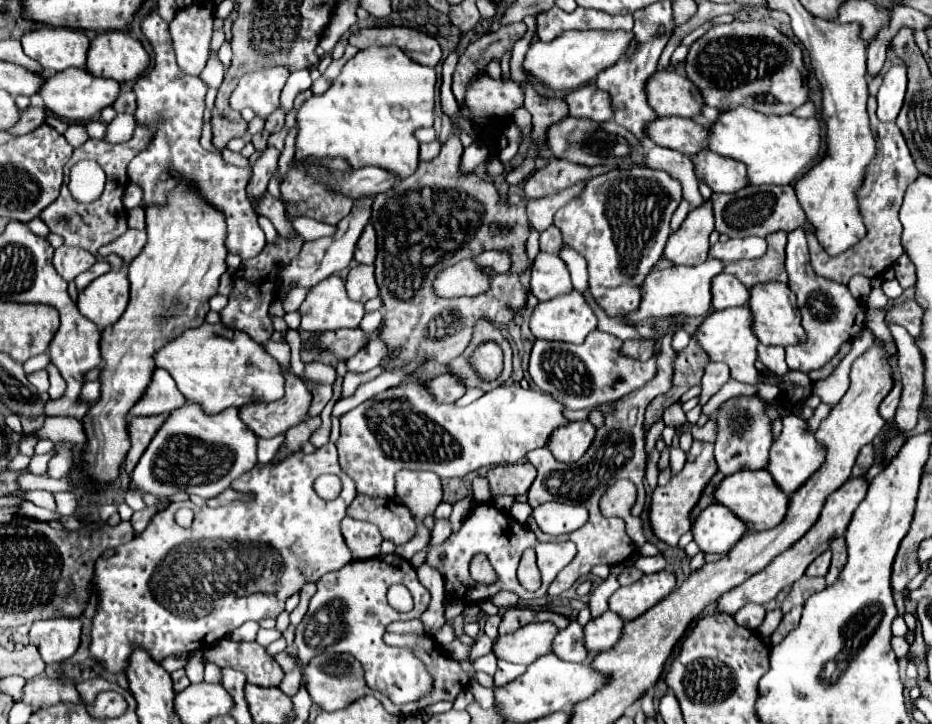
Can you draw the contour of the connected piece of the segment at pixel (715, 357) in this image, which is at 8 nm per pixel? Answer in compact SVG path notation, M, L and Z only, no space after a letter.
M732 307L732 309L722 309L722 311L712 311L708 317L702 319L694 333L700 349L708 355L710 361L720 361L730 367L730 377L746 384L751 384L758 388L758 395L767 403L772 403L781 396L781 391L774 385L759 381L758 371L752 369L752 363L756 361L756 345L758 339L754 339L754 333L750 331L750 311L746 307Z

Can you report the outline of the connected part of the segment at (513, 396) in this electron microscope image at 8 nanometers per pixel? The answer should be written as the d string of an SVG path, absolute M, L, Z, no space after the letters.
M422 377L410 379L398 387L390 387L356 409L348 411L340 417L342 435L336 443L338 447L338 461L342 471L352 477L352 481L358 487L358 493L370 495L370 497L394 497L394 475L400 469L422 469L432 471L438 477L464 477L472 471L478 471L482 467L490 465L506 465L506 463L518 463L524 459L524 455L532 449L544 447L550 431L556 427L562 427L568 423L562 415L562 403L554 401L552 395L546 395L544 391L536 389L522 389L518 385L500 385L492 391L488 391L478 401L470 403L468 407L456 407L454 403L444 405L438 403L432 391L426 387L426 381Z

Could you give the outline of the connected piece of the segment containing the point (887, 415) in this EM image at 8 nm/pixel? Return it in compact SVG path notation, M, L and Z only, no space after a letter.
M896 357L890 360L892 368L892 379L894 379L894 387L890 389L890 393L884 397L882 405L880 405L880 415L886 419L886 421L894 421L894 415L896 415L896 409L900 405L900 395L902 395L902 385L900 385L900 379L898 379L897 361Z

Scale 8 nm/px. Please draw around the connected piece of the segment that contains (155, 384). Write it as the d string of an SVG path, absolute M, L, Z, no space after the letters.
M156 367L152 373L152 381L138 399L138 403L130 409L130 415L166 415L178 407L182 407L186 399L180 395L176 381L170 377L166 369Z

